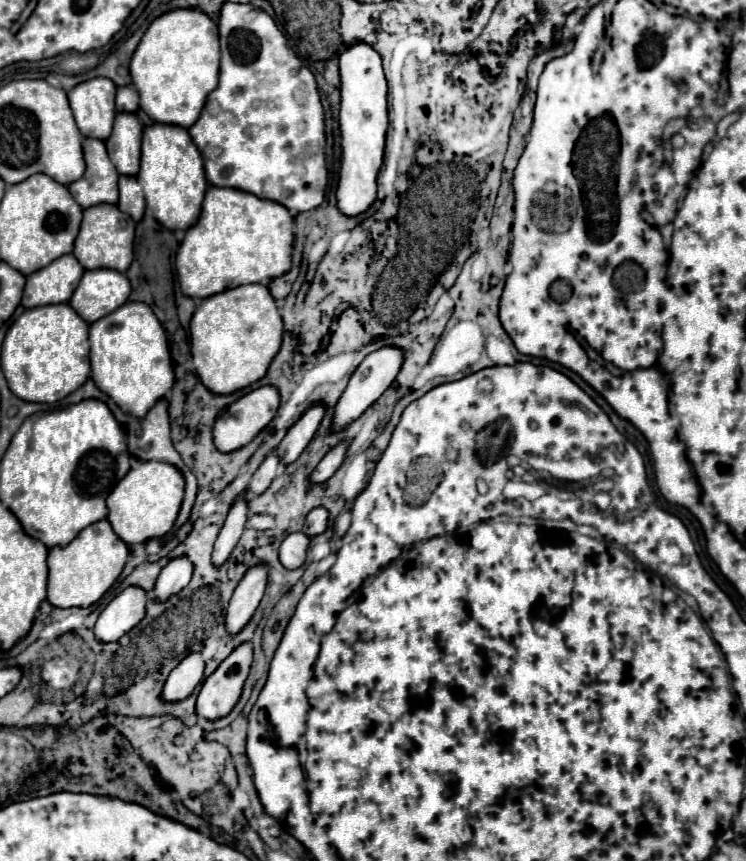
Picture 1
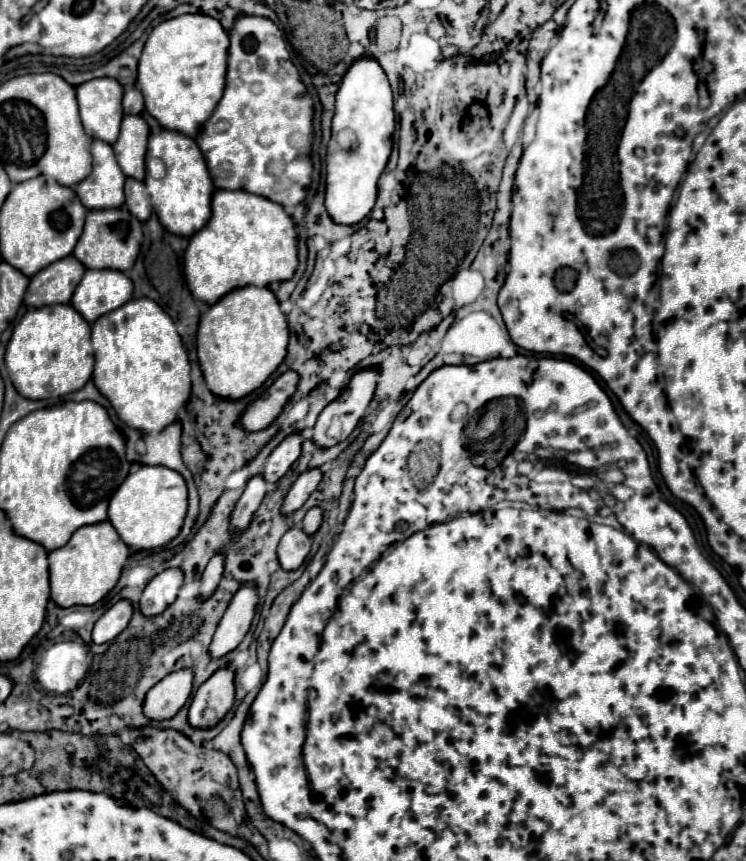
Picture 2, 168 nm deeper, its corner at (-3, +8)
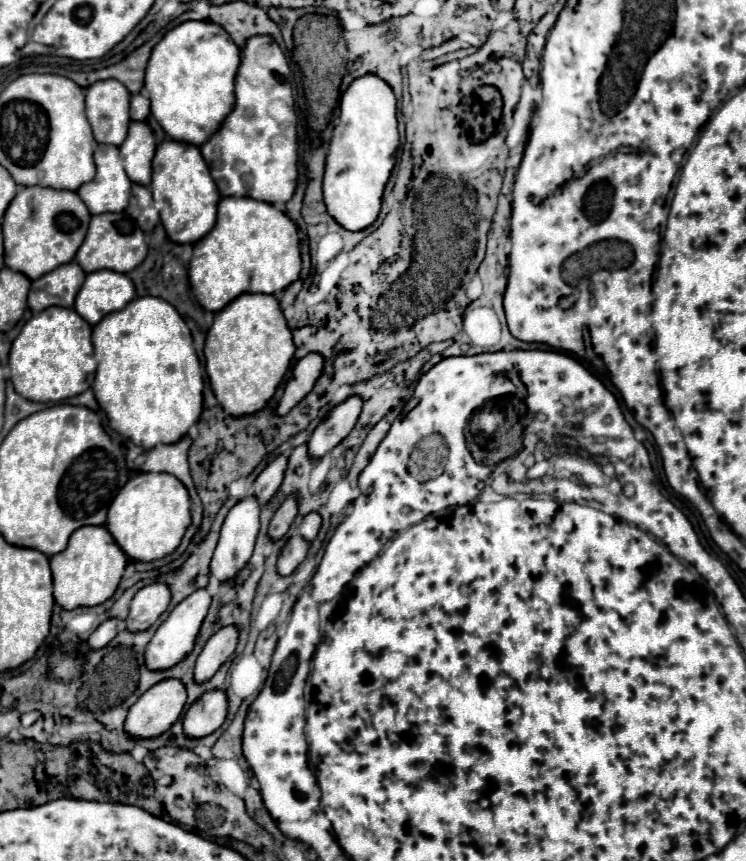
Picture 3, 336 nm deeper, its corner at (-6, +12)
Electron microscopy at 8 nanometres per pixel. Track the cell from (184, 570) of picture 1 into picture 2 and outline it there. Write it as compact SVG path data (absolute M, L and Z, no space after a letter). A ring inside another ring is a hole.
M167 568L161 574L157 574L143 590L143 596L139 600L141 612L145 616L161 614L177 598L181 584L183 584L181 568Z

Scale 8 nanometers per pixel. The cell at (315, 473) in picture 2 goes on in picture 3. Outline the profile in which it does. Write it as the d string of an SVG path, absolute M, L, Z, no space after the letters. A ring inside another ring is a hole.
M288 496L288 500L276 510L274 518L270 520L270 526L268 526L268 536L272 540L280 540L286 536L290 524L294 522L296 518L296 512L298 512L298 500L296 496Z

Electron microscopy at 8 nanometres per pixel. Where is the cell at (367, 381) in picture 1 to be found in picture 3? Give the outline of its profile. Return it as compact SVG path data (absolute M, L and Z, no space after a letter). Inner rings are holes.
M358 396L348 398L346 402L338 404L314 430L312 438L308 440L308 454L312 458L326 456L334 446L338 446L348 432L354 428L360 416L362 400Z

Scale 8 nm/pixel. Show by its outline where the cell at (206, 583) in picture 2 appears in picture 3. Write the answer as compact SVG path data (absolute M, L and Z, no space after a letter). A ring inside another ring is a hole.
M206 588L196 590L194 594L190 594L188 598L184 598L170 614L168 618L158 626L156 634L152 636L152 640L146 646L144 652L144 664L148 670L168 670L174 668L178 662L182 662L194 648L196 636L200 632L200 626L208 614L210 608L210 594Z

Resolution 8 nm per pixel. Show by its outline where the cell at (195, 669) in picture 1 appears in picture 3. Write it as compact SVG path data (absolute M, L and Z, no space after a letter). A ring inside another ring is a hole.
M162 680L128 710L124 732L132 738L156 738L180 718L184 704L184 684L180 680Z

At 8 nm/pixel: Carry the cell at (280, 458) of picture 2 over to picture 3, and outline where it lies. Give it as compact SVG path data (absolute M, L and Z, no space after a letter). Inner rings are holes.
M278 456L256 478L256 482L254 482L254 498L260 504L268 504L270 498L274 496L274 492L280 488L282 478L284 478L286 464L288 464L288 460L284 456Z

